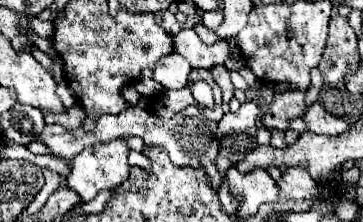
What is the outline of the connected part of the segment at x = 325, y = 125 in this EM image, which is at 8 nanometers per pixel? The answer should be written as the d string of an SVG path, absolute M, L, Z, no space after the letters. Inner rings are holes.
M319 102L307 106L307 112L301 118L307 124L309 132L315 132L315 134L337 136L347 130L347 122L343 118L337 118L337 116L325 112L325 108Z

